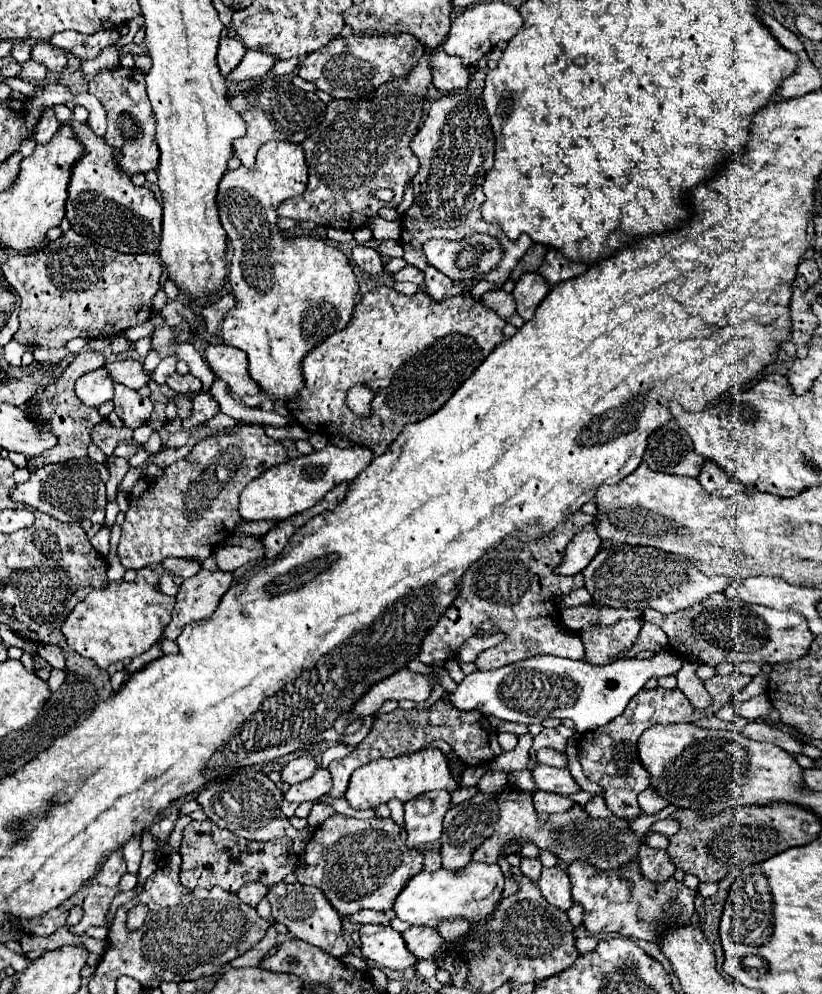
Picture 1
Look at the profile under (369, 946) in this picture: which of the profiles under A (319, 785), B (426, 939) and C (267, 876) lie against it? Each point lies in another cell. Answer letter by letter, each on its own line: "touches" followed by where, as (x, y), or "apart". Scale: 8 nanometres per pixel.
A: apart
B: touches (408, 947)
C: apart

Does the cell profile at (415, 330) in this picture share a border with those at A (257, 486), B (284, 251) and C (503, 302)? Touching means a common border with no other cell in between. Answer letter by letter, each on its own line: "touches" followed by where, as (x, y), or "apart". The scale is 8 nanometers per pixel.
A: touches (365, 447)
B: touches (317, 346)
C: touches (492, 308)

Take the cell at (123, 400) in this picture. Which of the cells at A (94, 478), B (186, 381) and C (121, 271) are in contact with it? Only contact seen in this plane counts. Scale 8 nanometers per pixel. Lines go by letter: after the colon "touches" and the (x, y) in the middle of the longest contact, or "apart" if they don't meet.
A: apart
B: apart
C: apart

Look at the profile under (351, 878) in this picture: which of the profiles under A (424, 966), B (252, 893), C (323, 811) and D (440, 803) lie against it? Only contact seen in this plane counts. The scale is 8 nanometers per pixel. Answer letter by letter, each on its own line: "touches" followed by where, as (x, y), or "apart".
A: apart
B: apart
C: touches (324, 821)
D: touches (407, 846)

